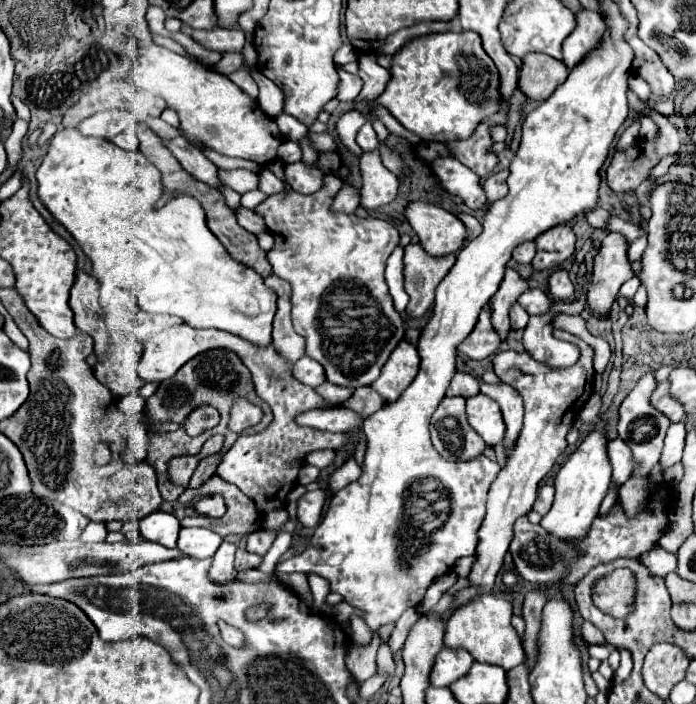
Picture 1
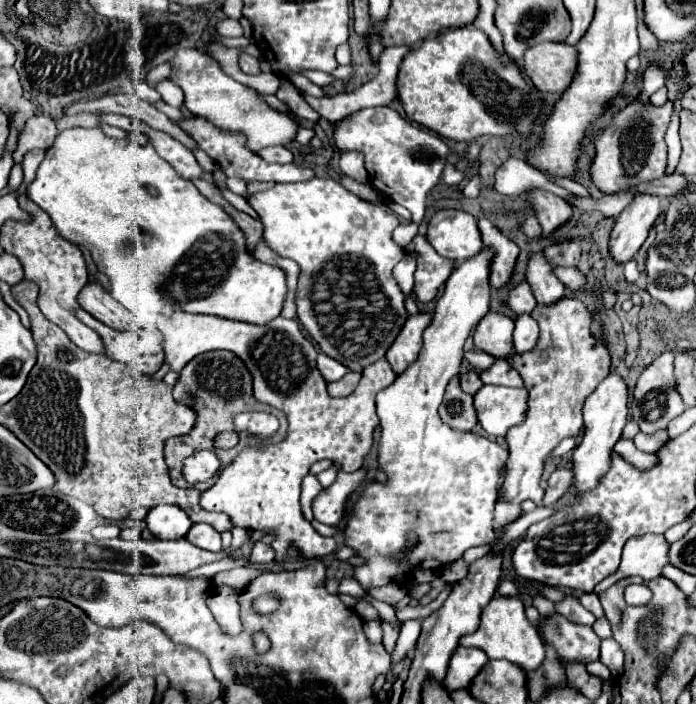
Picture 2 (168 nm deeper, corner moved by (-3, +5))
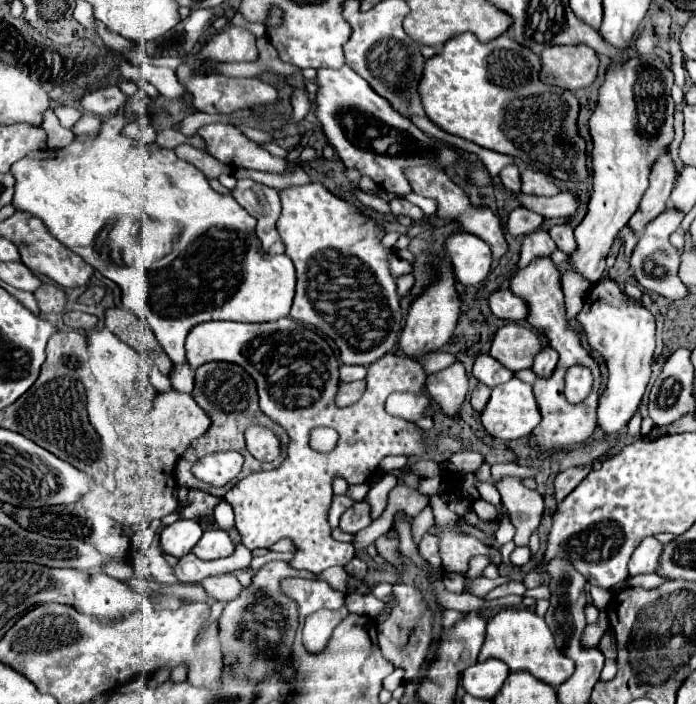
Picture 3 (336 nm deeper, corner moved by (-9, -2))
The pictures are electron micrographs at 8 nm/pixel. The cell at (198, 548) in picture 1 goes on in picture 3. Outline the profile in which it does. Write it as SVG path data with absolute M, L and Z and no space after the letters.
M214 529L214 531L204 531L202 539L196 543L196 547L192 549L192 553L204 561L212 561L212 559L222 559L228 557L234 551L234 543L230 541L226 531Z

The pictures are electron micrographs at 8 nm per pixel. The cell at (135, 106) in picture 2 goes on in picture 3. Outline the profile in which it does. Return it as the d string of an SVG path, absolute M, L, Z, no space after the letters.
M106 85L98 91L86 93L80 99L80 105L86 113L106 117L106 113L114 113L114 109L122 109L122 105L126 105L126 95L116 85Z

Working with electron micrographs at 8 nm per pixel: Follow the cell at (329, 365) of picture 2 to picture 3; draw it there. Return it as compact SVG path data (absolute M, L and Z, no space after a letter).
M342 365L342 381L356 381L356 379L364 379L364 373L366 373L364 367Z

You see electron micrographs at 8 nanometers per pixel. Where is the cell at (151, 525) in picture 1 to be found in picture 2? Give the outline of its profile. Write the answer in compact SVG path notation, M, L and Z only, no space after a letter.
M156 506L156 508L152 508L146 516L146 524L148 524L148 530L156 538L164 538L164 540L182 538L182 536L186 536L188 528L192 526L190 518L178 506Z

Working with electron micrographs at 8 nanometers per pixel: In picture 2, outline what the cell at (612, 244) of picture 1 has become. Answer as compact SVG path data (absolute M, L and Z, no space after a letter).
M638 194L630 206L622 210L610 232L608 250L618 264L626 264L644 244L652 224L664 212L664 200L658 196Z

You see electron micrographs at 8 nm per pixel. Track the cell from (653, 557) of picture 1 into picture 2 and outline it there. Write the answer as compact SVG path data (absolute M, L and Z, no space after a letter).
M644 536L644 538L630 538L622 552L622 564L612 578L606 578L596 586L596 590L606 590L618 578L624 576L640 576L642 580L652 580L662 574L662 568L668 564L670 544L664 536Z

